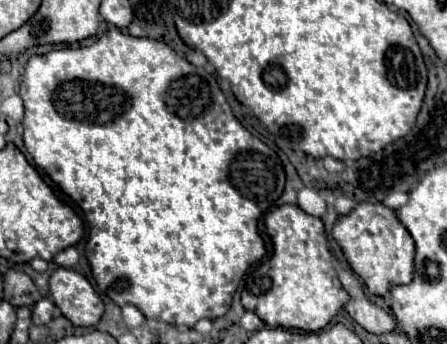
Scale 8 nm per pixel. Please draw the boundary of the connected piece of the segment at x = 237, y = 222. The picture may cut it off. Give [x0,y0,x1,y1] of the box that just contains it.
[20,27,284,327]

